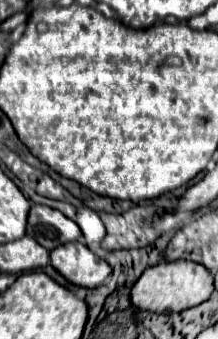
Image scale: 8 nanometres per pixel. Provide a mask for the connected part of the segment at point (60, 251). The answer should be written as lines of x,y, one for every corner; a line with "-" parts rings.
78,241
56,247
50,253
50,263
70,283
86,289
100,287
104,279
112,273
112,267
104,259
96,257
86,245

